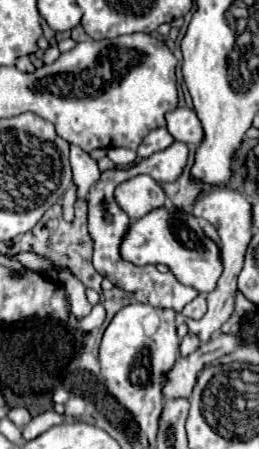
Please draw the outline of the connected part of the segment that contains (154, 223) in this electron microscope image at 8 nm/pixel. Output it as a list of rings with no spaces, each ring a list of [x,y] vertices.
[[[169,200],[161,208],[147,212],[141,220],[129,226],[129,232],[125,232],[125,240],[121,240],[121,258],[135,266],[165,264],[181,284],[193,286],[201,294],[207,294],[215,288],[223,270],[219,248],[205,238],[197,218],[175,208]]]

